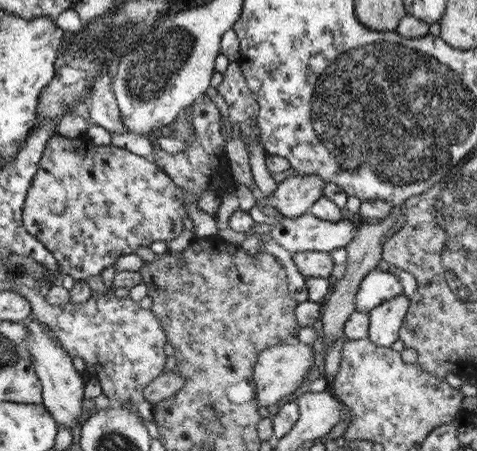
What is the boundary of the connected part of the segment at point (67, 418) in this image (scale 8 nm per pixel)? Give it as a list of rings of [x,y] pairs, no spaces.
[[[31,316],[20,323],[23,323],[25,329],[27,329],[23,343],[31,358],[29,367],[41,384],[42,405],[54,418],[54,423],[57,426],[72,429],[82,413],[80,401],[83,400],[84,382],[81,375],[70,363],[70,357],[66,354],[66,351],[55,341],[50,328],[35,321]]]

